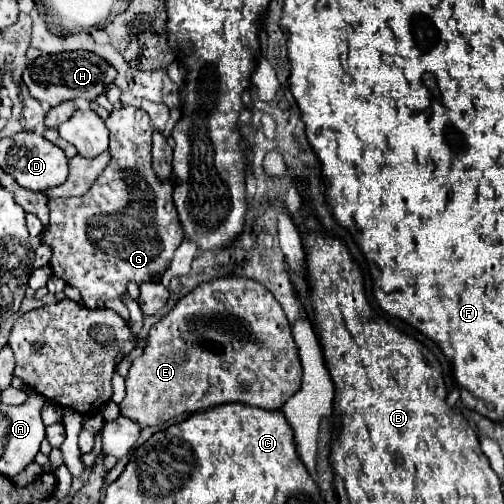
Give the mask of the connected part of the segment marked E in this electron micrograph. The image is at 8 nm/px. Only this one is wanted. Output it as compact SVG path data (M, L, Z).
M245 276L215 278L185 294L169 314L153 324L141 362L133 362L127 374L127 396L119 408L125 418L141 426L159 426L175 416L203 412L225 402L245 402L265 410L279 410L301 388L301 376L301 360L289 320L275 296L263 284Z

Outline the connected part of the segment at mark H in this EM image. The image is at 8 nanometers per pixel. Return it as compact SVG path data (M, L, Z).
M87 50L61 52L53 56L39 56L23 72L23 82L27 84L31 96L35 96L39 102L47 102L49 106L59 106L61 102L75 98L95 102L97 96L107 92L107 86L115 82L115 68L111 68L101 56L95 56Z

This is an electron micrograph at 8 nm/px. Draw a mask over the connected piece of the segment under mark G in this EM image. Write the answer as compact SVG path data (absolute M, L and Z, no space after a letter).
M121 108L113 110L105 120L105 126L111 136L109 152L111 164L101 172L101 176L93 182L87 194L79 198L59 198L49 202L49 230L41 240L49 244L53 250L49 266L55 276L63 278L69 286L75 286L81 292L81 300L87 308L97 308L97 302L105 302L111 298L119 298L129 282L149 282L155 276L163 274L173 260L175 250L185 238L181 228L175 202L173 202L173 178L159 180L151 162L151 134L153 124L149 114L139 108Z

